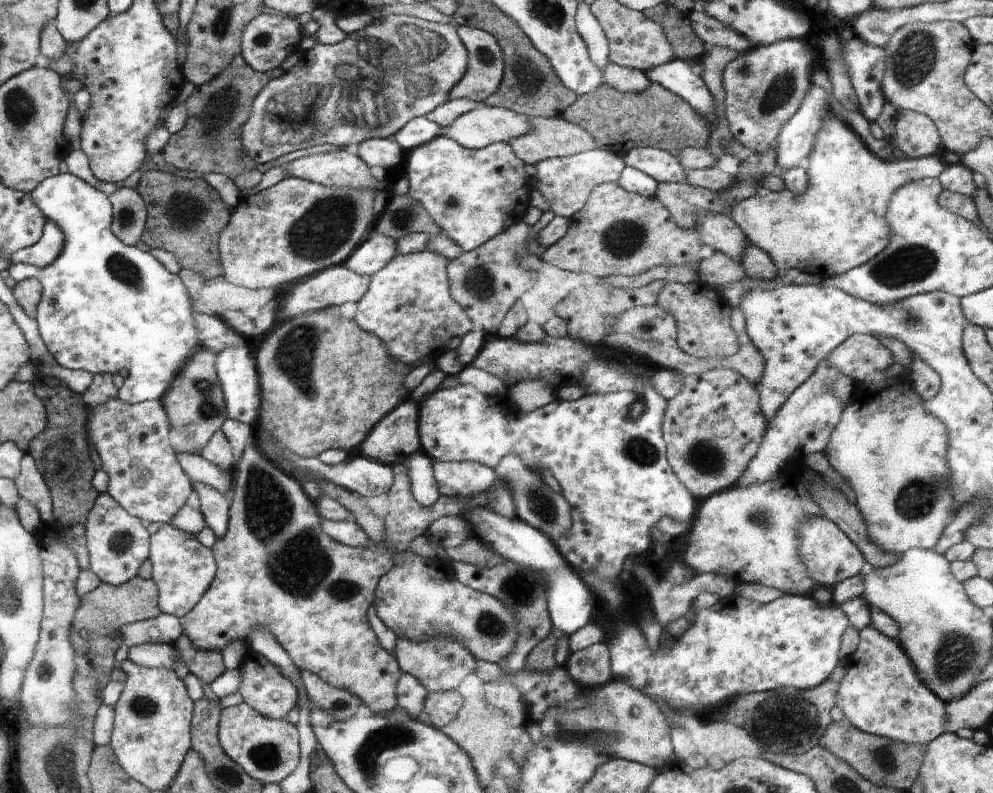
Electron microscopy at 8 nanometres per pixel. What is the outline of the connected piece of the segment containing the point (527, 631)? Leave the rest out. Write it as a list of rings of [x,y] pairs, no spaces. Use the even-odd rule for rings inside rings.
[[[506,561],[502,564],[492,566],[492,568],[474,567],[472,564],[464,562],[449,563],[453,570],[455,580],[462,585],[470,586],[473,590],[484,592],[494,598],[498,597],[500,602],[510,605],[518,614],[521,620],[521,636],[517,640],[515,650],[507,657],[504,665],[500,665],[507,674],[510,671],[520,670],[526,666],[528,653],[540,642],[552,633],[551,618],[547,605],[547,582],[543,574],[522,566],[518,563]]]

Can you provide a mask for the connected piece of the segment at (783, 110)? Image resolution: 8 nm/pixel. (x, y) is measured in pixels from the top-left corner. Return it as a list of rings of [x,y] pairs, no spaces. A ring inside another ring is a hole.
[[[788,38],[754,46],[728,63],[722,75],[725,113],[733,138],[742,147],[765,153],[777,140],[780,129],[799,109],[811,87],[810,60],[804,40]]]

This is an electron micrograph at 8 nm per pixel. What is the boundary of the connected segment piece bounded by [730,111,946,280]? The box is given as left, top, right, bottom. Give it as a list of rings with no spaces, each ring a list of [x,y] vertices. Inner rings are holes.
[[[833,111],[825,119],[823,129],[818,133],[814,152],[810,155],[809,178],[804,194],[786,188],[781,191],[762,188],[753,197],[734,205],[730,218],[742,229],[750,243],[770,256],[780,271],[798,268],[802,272],[816,274],[823,280],[828,280],[867,263],[883,252],[891,239],[886,216],[890,196],[895,190],[912,181],[937,177],[945,167],[933,155],[917,159],[899,156],[892,162],[879,159],[854,129]]]

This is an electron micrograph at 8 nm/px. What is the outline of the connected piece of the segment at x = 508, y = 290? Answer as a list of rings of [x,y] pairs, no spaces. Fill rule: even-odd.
[[[524,220],[494,236],[472,251],[463,251],[460,256],[448,261],[446,278],[450,298],[466,312],[472,322],[483,326],[483,332],[495,334],[512,305],[534,286],[537,272],[523,269],[517,261],[517,250],[527,242],[529,225]]]

